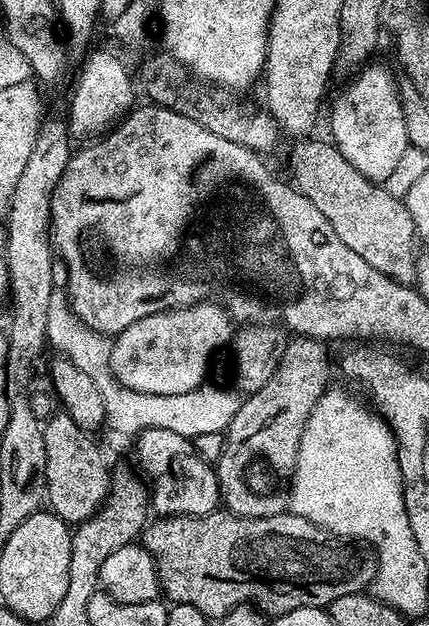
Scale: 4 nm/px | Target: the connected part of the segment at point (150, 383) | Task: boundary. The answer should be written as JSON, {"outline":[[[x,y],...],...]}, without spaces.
{"outline":[[[212,300],[152,313],[112,338],[113,374],[131,391],[147,391],[147,395],[183,395],[195,391],[206,384],[213,356],[230,344],[234,332],[229,314]]]}

